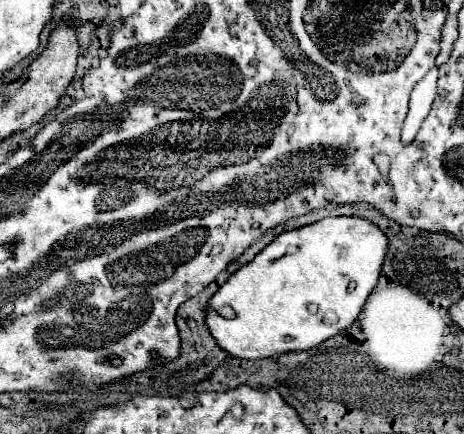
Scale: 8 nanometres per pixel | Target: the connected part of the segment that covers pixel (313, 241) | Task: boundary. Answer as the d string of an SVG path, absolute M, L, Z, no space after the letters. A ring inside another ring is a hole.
M325 217L311 225L283 231L253 261L237 269L209 299L205 325L217 345L237 359L277 357L287 351L301 351L319 345L353 325L359 317L367 295L381 277L387 255L387 235L363 217ZM231 307L233 317L223 317L221 309Z

